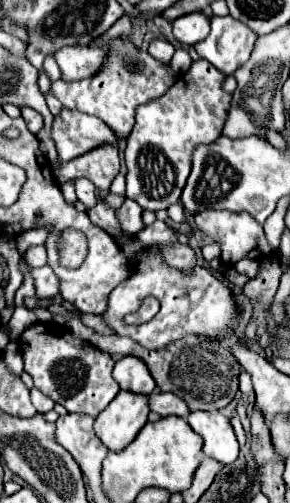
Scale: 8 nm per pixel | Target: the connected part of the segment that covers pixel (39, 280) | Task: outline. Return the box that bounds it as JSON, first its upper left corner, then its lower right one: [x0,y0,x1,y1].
[26,266,58,298]

